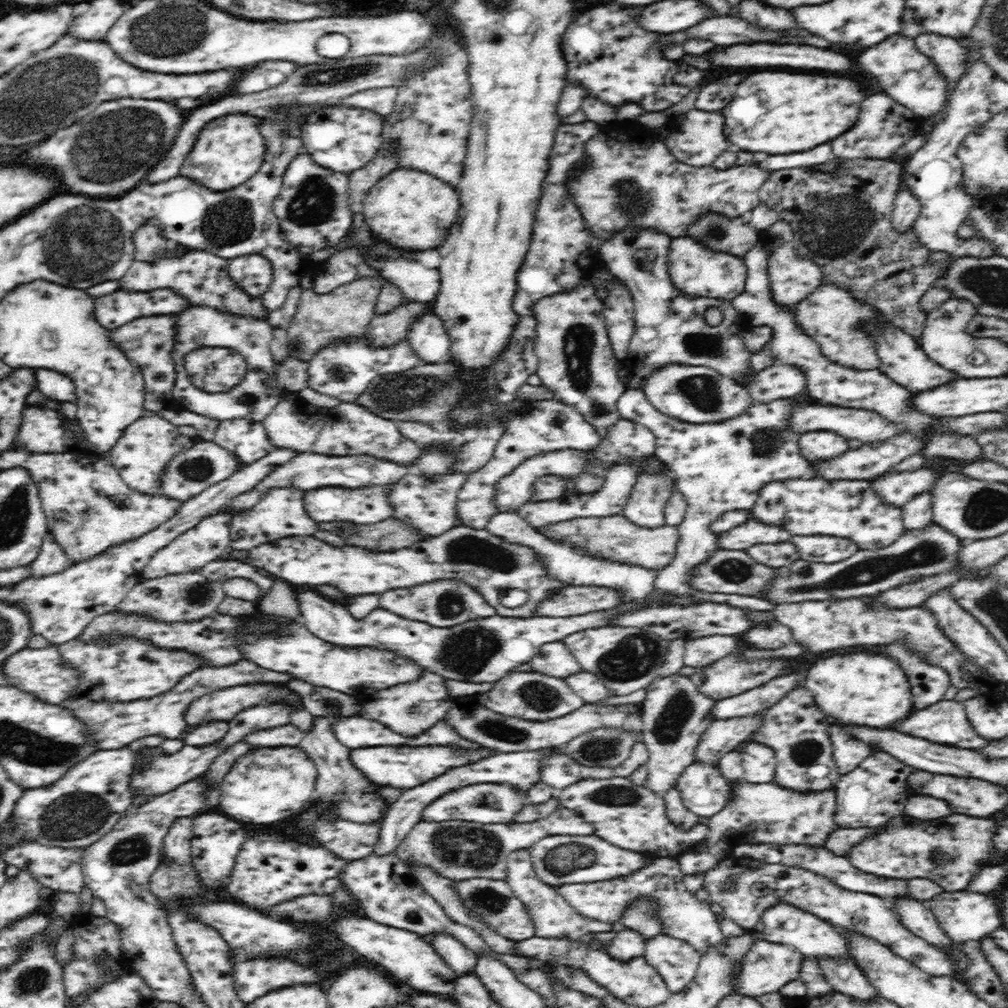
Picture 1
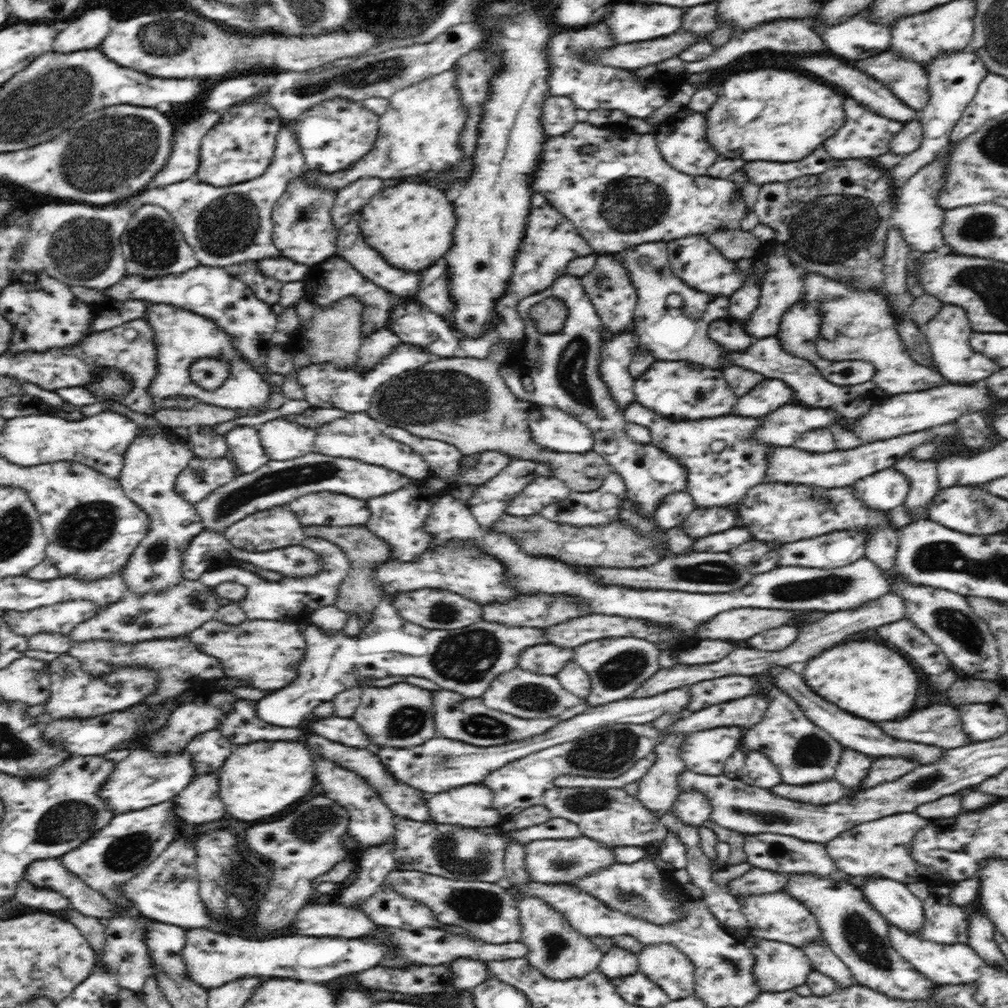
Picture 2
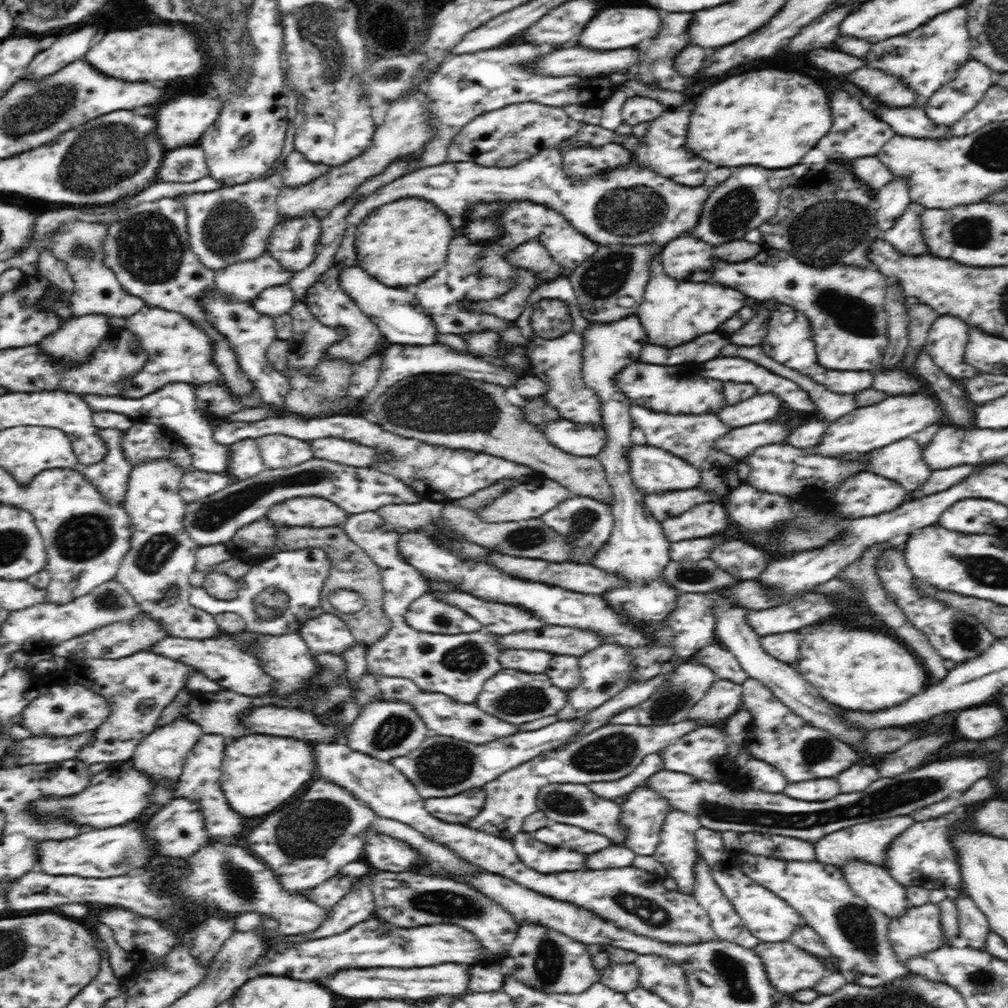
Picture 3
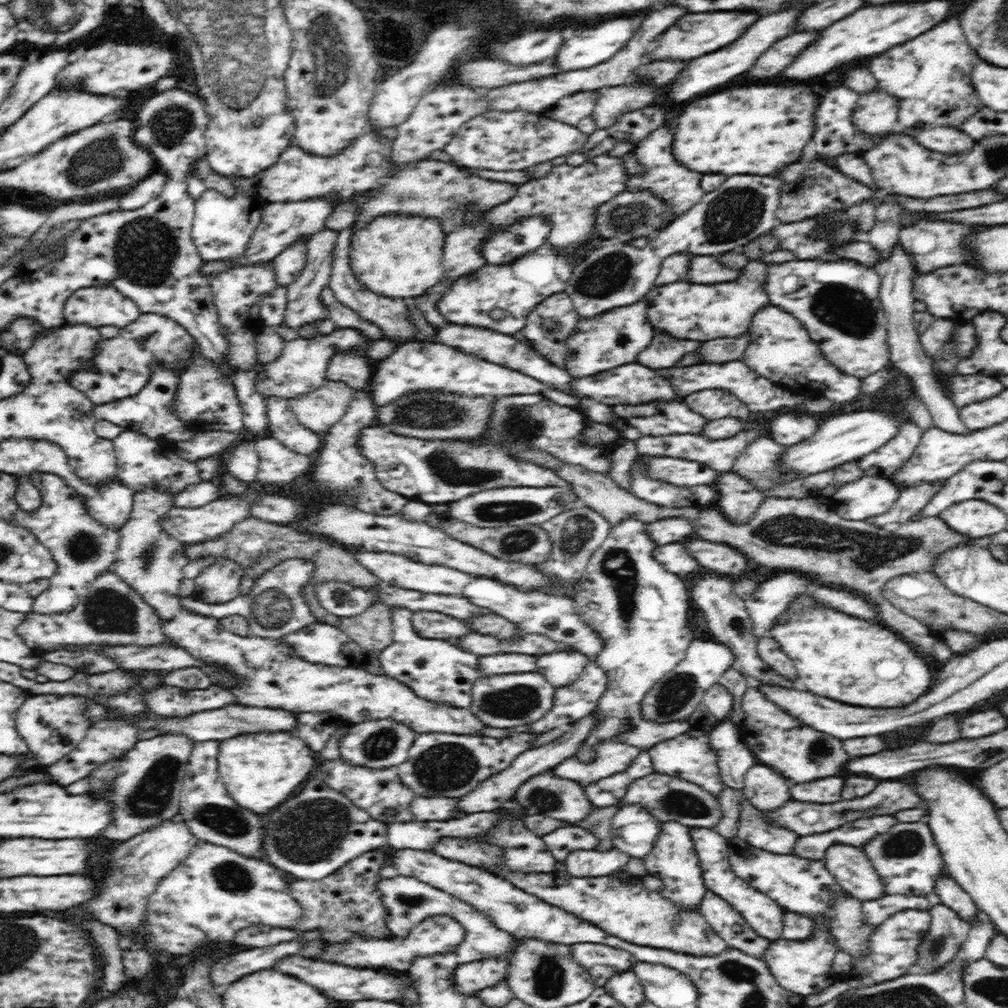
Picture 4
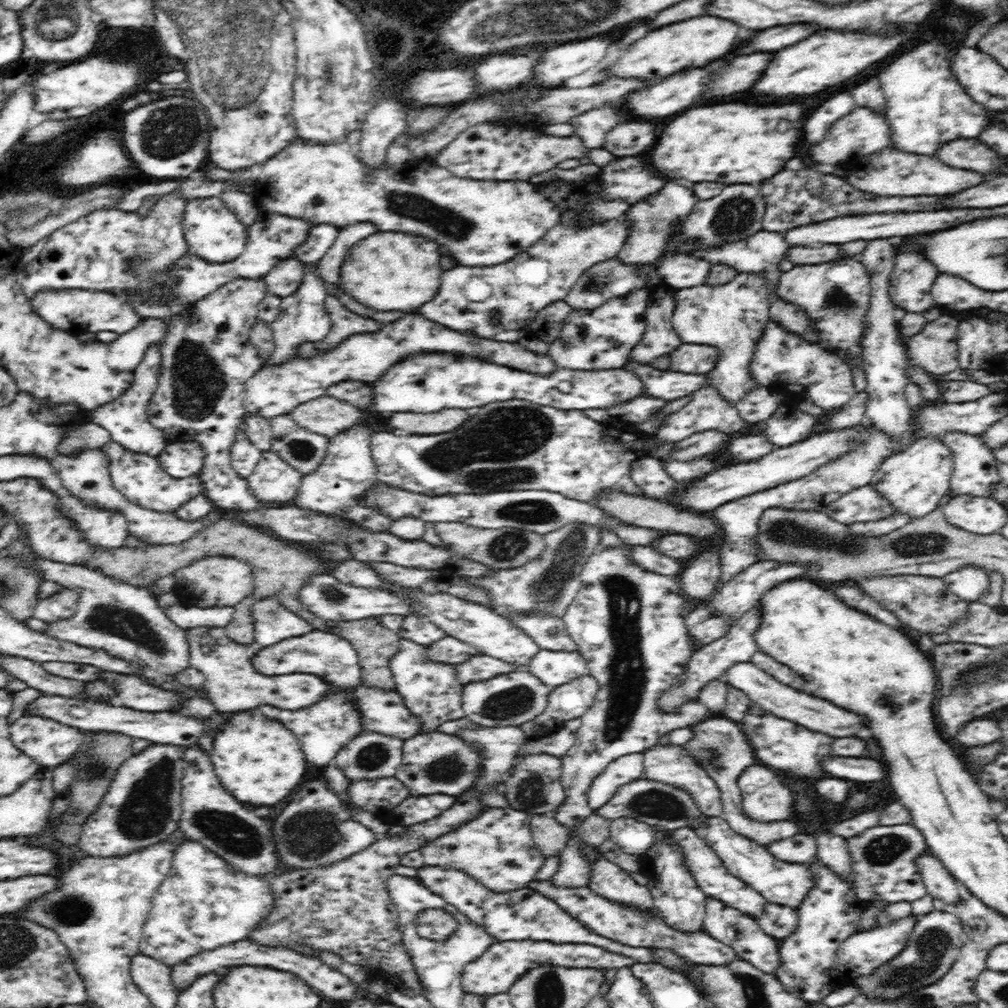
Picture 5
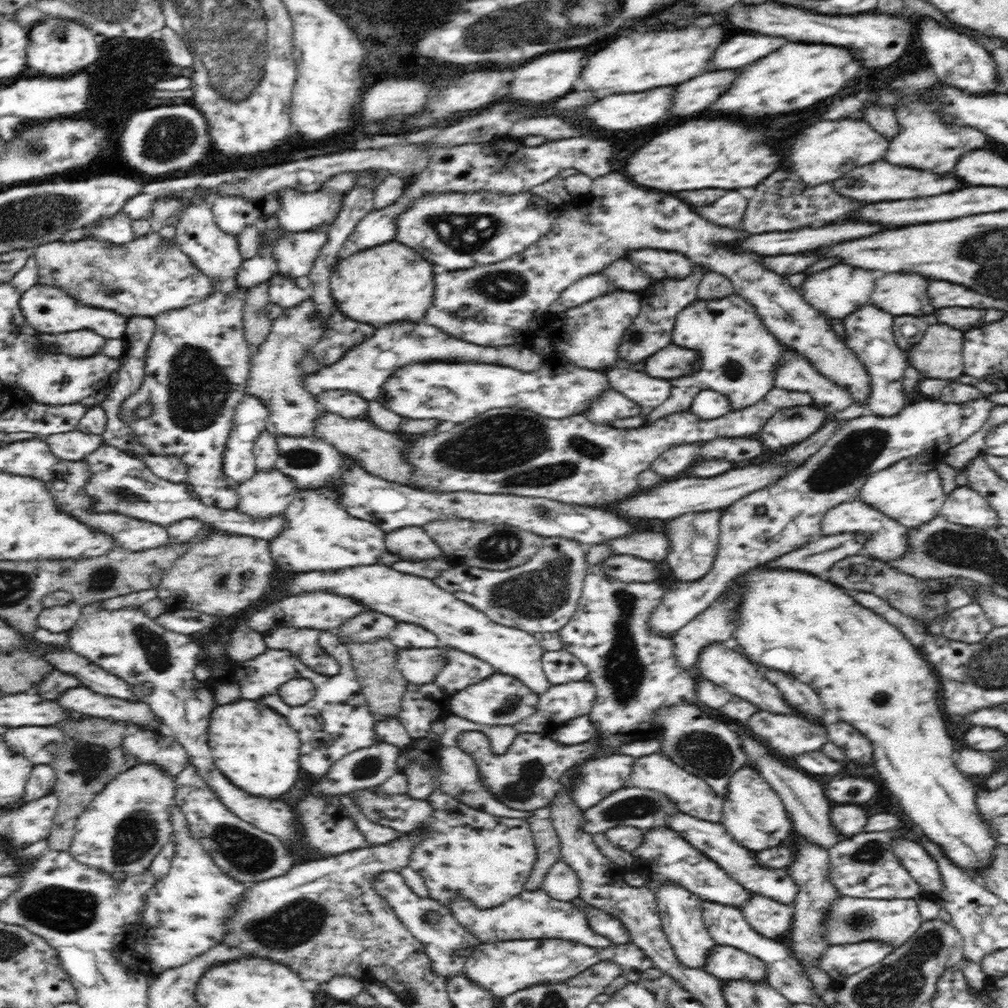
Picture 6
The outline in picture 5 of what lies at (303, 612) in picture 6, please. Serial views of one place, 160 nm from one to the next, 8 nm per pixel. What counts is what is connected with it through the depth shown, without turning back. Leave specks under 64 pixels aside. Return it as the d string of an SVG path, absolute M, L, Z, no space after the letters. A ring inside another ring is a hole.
M328 574L312 575L309 582L305 582L299 590L299 601L306 608L306 611L310 611L324 621L349 623L354 620L390 614L400 617L412 615L407 596L401 596L397 592L389 592L389 590L381 588L360 588L351 584L342 584Z

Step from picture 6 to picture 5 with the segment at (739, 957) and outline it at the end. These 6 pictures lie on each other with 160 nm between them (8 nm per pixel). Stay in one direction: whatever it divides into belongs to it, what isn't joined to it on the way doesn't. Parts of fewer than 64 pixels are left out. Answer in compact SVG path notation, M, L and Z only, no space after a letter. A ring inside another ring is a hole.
M532 880L526 887L540 892L543 896L550 896L560 908L564 908L574 918L578 918L582 922L582 926L586 926L588 930L592 930L600 936L606 936L610 940L616 940L620 944L626 944L626 946L670 949L682 958L690 960L691 964L705 964L706 966L724 966L724 964L734 962L734 958L738 957L731 946L716 940L704 930L700 930L700 932L674 930L663 922L657 908L639 910L635 906L626 906L625 904L620 906L616 902L602 898L602 896L596 896L588 886L562 888L553 884L551 880L544 880L544 882Z

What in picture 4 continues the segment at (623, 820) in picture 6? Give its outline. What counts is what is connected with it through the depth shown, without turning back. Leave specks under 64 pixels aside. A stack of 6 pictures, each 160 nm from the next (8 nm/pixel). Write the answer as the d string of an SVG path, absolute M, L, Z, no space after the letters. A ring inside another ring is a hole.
M659 772L643 776L642 778L634 780L632 784L627 788L626 794L620 800L618 806L624 806L626 804L639 804L643 806L644 810L647 810L656 820L660 822L670 822L673 820L678 824L694 828L714 828L722 817L720 810L720 803L718 803L718 796L704 790L701 786L676 778L674 776L668 776L660 774Z

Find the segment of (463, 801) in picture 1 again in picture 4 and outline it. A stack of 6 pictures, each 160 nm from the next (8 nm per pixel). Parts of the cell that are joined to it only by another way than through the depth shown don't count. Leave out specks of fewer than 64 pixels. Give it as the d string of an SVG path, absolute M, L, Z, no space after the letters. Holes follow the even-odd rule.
M418 796L410 803L414 821L446 821L457 818L457 799L445 796Z

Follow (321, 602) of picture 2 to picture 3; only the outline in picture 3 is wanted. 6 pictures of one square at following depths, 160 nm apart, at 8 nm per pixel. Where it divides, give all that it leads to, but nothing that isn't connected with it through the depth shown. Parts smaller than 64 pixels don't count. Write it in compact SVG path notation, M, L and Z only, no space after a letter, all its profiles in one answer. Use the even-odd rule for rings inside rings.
M302 548L272 553L252 565L238 583L238 592L232 600L210 596L204 588L194 587L188 602L210 615L234 612L244 618L245 630L258 635L298 633L311 618L324 613L320 606L320 591L331 569L326 551L321 548Z

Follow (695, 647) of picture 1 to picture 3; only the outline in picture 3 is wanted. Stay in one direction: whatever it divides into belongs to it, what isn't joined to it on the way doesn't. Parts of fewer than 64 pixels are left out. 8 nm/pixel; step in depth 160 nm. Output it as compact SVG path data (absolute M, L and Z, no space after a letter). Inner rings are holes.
M716 642L696 652L692 657L684 658L684 661L688 659L702 663L715 672L716 679L730 680L742 685L749 680L749 677L735 657Z

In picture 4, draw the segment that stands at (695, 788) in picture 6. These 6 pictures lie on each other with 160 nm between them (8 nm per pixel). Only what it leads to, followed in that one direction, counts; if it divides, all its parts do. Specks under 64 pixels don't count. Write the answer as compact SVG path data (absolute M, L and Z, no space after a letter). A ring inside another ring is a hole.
M686 732L676 736L676 738L662 741L646 751L651 757L654 773L659 772L660 774L693 782L718 797L725 787L719 775L716 751L710 747L705 737L690 737Z

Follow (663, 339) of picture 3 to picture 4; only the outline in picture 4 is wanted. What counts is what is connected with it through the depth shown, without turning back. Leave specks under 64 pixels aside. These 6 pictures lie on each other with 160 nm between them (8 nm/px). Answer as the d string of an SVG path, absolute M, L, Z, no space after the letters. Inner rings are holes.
M748 261L742 269L742 276L736 280L716 284L686 284L687 281L684 280L678 281L676 284L666 284L666 286L660 286L660 288L652 288L645 296L646 317L654 328L660 328L660 330L664 330L664 332L668 332L670 336L676 336L676 338L701 342L718 338L718 336L738 338L744 332L749 332L750 322L752 322L754 314L762 306L770 304L768 293L764 289L764 280L767 278L768 268L768 264L764 261Z

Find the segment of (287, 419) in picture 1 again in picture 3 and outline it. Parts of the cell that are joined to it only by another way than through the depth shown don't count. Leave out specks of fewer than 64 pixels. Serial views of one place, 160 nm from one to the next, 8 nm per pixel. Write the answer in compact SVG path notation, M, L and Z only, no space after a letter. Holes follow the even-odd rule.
M282 434L262 436L256 439L256 444L267 469L296 466L313 457L309 441Z

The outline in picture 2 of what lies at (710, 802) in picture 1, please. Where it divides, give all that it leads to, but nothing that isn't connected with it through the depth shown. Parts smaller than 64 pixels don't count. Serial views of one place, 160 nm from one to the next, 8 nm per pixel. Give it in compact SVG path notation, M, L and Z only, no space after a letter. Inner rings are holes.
M697 790L680 791L671 812L684 824L704 827L704 822L709 820L712 812L709 800Z

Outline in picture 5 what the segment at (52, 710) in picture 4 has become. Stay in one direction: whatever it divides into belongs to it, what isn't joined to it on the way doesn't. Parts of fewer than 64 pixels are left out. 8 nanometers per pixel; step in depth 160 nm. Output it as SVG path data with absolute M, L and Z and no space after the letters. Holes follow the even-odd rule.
M27 709L24 715L9 726L9 731L9 739L16 748L41 765L42 768L49 769L73 758L81 748L82 739L88 737L88 733L83 732L79 728L72 728L50 718L29 714Z

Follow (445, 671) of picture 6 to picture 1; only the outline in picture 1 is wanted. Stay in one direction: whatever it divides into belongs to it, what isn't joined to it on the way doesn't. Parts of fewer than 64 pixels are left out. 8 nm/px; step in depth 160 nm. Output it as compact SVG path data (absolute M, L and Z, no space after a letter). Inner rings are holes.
M550 642L542 646L540 654L534 657L530 664L531 670L564 680L582 671L580 663L576 662L576 658L562 642Z

